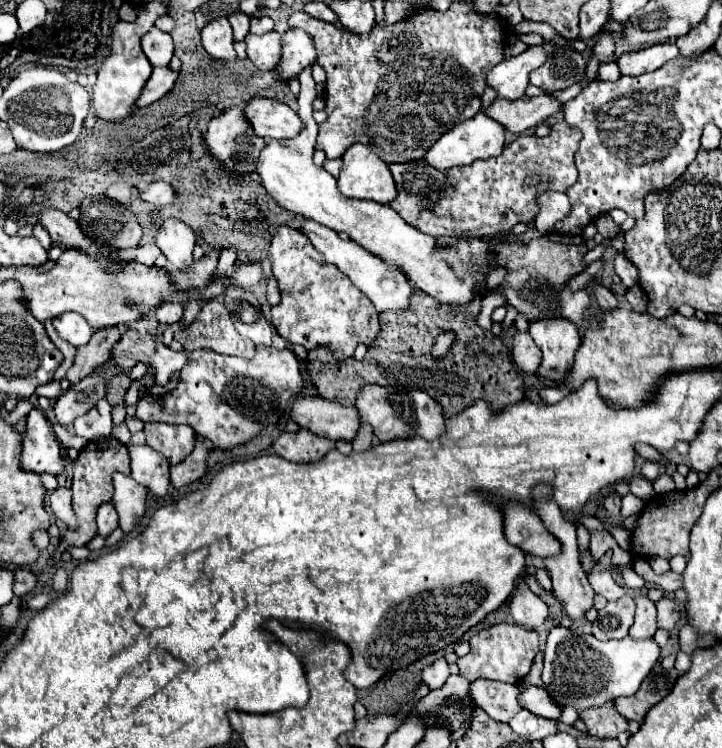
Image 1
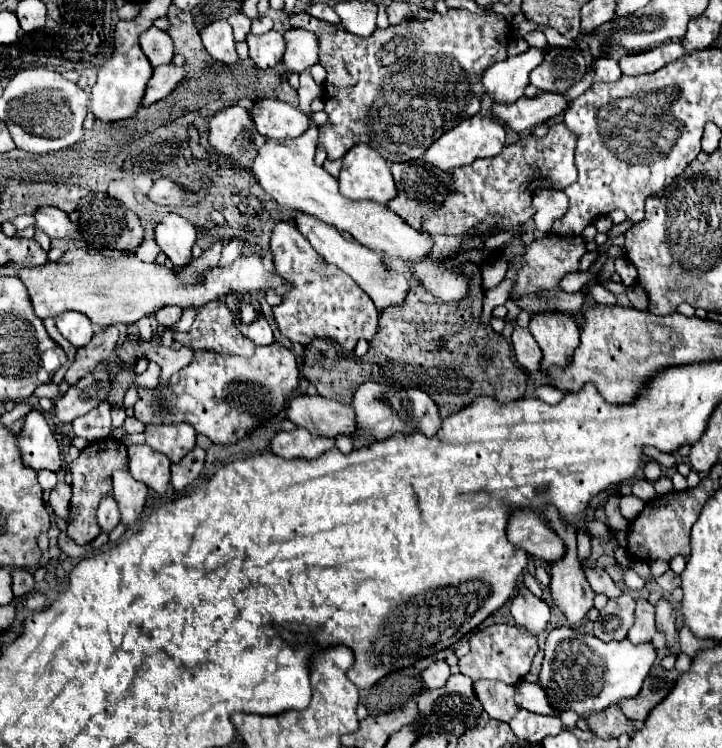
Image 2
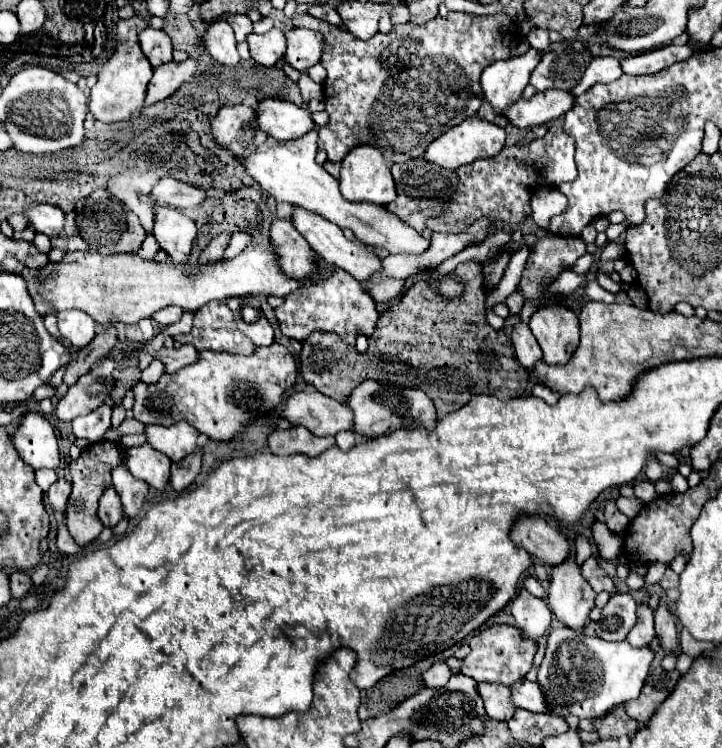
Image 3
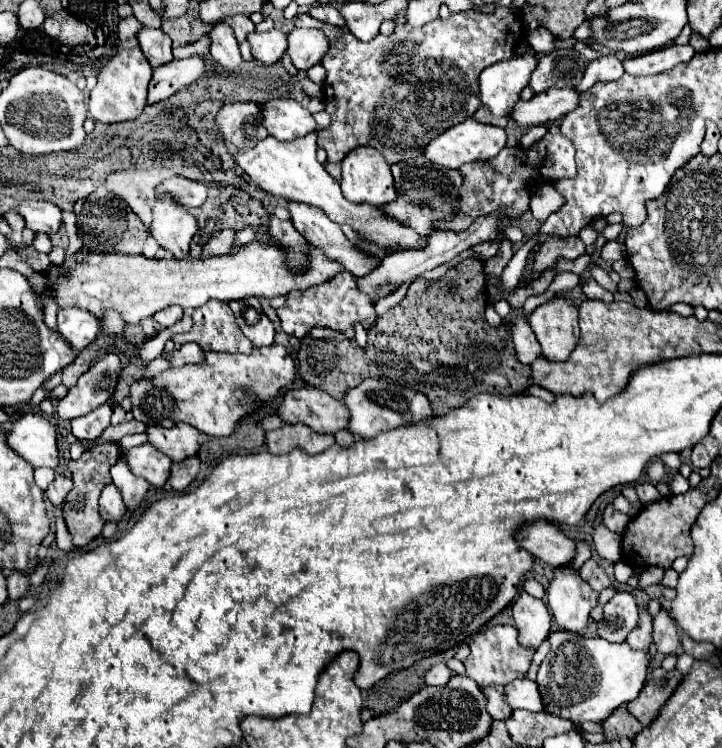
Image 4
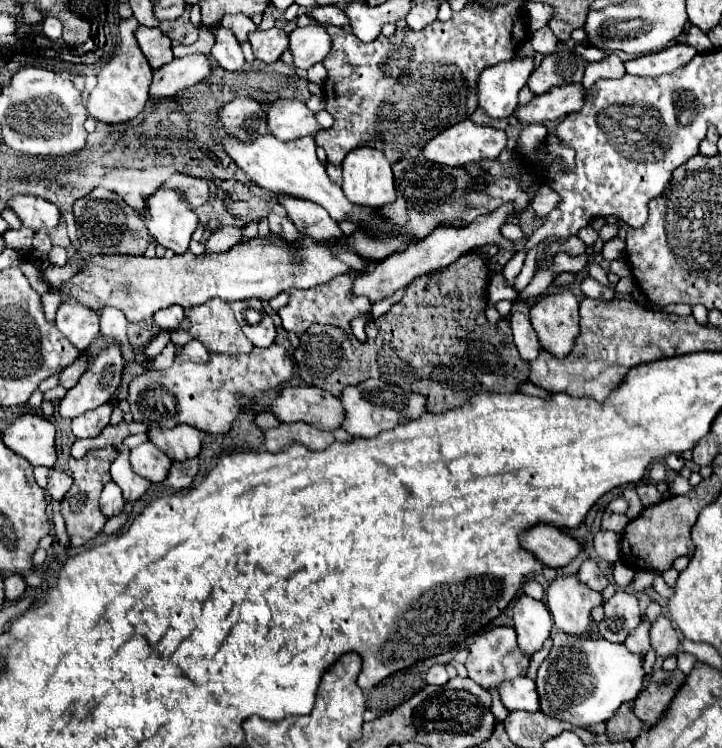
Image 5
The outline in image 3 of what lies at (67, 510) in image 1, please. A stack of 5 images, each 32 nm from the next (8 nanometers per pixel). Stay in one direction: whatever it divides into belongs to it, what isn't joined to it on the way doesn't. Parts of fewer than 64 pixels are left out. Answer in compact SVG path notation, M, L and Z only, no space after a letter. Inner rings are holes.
M58 480L56 484L50 486L50 490L48 490L46 496L48 496L50 506L52 506L56 512L64 514L64 512L66 512L66 502L68 502L68 496L70 496L70 482Z

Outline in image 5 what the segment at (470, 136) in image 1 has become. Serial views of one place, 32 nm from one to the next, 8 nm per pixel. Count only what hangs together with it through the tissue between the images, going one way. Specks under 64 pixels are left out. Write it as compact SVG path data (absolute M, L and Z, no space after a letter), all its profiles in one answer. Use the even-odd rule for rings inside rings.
M466 118L464 122L440 132L436 138L432 138L424 150L422 150L422 156L428 158L430 162L436 162L436 164L444 164L444 166L454 166L454 168L460 168L468 162L478 162L478 160L484 160L484 158L498 158L498 154L506 148L506 134L504 130L498 130L498 128L492 128L492 126L480 126L480 124L474 124L470 118Z

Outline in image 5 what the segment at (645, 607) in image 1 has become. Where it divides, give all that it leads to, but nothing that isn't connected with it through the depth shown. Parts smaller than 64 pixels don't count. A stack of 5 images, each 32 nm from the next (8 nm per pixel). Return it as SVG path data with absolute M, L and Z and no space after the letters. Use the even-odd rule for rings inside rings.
M642 616L642 622L636 626L636 630L632 630L626 638L626 646L632 652L640 652L646 654L650 650L650 620L646 616Z

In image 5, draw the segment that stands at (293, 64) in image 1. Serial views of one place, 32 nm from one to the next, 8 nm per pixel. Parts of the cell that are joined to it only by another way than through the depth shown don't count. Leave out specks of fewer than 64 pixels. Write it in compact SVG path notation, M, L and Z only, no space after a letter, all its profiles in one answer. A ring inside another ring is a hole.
M306 26L306 28L296 28L290 32L290 46L288 50L292 52L294 66L308 70L310 66L322 62L332 46L332 40L328 38L326 30L320 26Z

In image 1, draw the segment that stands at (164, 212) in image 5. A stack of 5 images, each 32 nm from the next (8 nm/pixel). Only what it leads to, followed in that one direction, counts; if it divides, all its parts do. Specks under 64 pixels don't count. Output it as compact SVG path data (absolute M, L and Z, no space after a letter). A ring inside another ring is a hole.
M166 220L164 226L160 226L160 230L158 230L156 242L158 242L162 254L174 266L178 266L178 270L190 268L192 250L194 250L194 242L196 242L192 228L188 228L180 220Z

